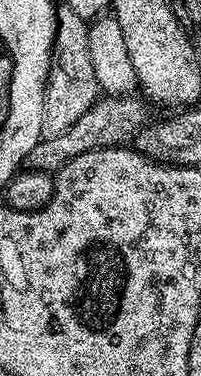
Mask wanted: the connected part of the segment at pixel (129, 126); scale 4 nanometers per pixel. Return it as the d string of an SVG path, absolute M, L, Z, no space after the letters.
M104 96L87 113L79 117L75 125L65 130L59 137L41 139L31 149L26 158L30 170L55 173L67 161L82 153L99 148L120 146L134 138L146 126L148 104L144 98L132 96Z

